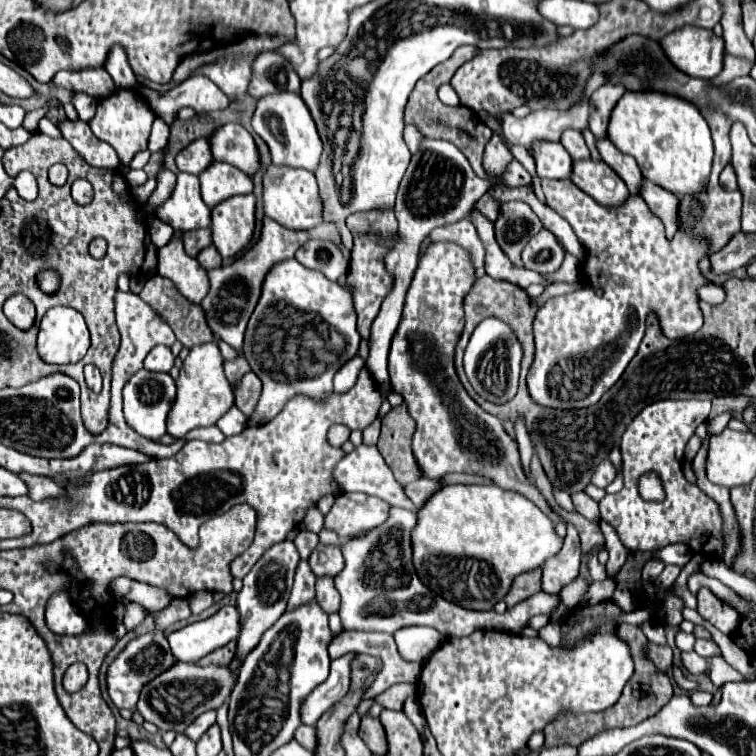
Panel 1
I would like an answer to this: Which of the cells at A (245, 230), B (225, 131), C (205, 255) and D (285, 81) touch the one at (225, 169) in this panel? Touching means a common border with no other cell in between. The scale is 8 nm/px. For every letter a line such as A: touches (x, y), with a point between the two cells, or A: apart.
A: touches (231, 197)
B: touches (234, 165)
C: apart
D: apart

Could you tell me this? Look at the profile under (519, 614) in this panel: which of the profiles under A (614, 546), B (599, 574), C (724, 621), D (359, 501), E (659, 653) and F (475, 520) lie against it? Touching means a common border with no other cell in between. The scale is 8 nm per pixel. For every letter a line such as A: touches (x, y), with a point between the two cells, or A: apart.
A: apart
B: apart
C: apart
D: touches (370, 528)
E: apart
F: touches (428, 586)

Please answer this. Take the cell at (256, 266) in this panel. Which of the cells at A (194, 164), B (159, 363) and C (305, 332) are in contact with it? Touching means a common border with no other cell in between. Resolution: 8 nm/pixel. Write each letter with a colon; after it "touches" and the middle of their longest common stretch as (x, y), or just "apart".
A: apart
B: apart
C: touches (260, 290)

